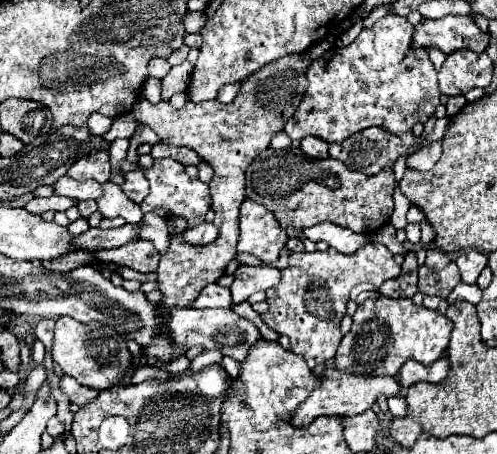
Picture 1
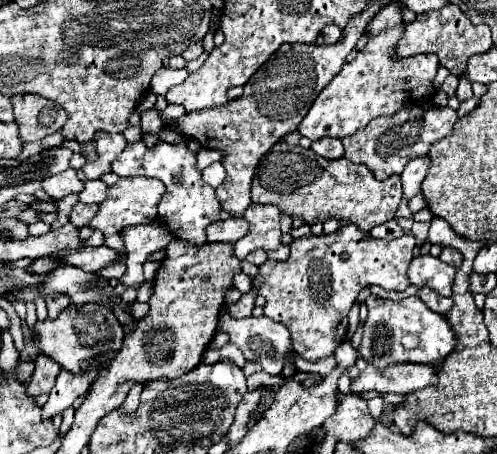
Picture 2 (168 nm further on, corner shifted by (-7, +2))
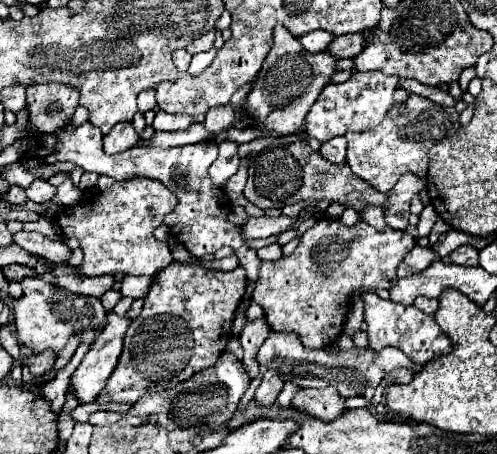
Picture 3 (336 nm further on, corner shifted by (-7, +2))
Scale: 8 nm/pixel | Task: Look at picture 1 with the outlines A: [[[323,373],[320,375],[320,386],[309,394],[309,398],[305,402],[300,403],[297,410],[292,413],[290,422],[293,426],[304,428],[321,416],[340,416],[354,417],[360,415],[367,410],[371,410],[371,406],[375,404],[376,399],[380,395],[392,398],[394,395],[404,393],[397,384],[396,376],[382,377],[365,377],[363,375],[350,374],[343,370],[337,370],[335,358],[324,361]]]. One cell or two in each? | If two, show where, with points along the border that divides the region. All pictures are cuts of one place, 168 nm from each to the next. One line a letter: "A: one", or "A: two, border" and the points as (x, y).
A: one

